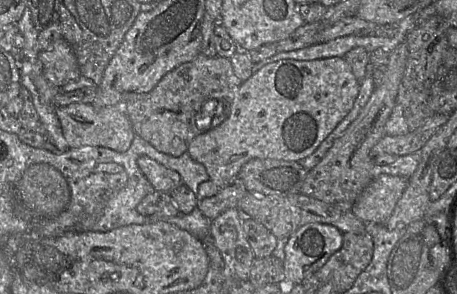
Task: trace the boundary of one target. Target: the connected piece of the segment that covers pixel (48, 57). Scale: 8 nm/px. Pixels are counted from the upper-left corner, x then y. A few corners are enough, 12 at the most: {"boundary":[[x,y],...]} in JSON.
{"boundary":[[63,38],[40,51],[45,78],[58,88],[81,76]]}

